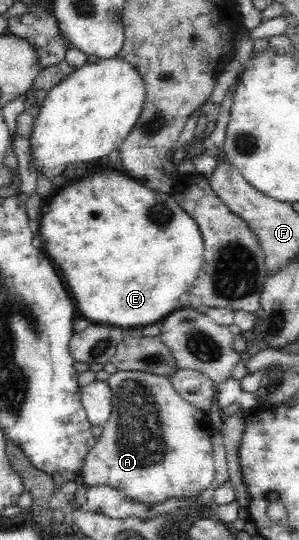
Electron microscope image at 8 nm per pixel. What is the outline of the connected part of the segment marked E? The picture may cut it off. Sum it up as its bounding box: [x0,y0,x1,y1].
[39,169,204,330]

